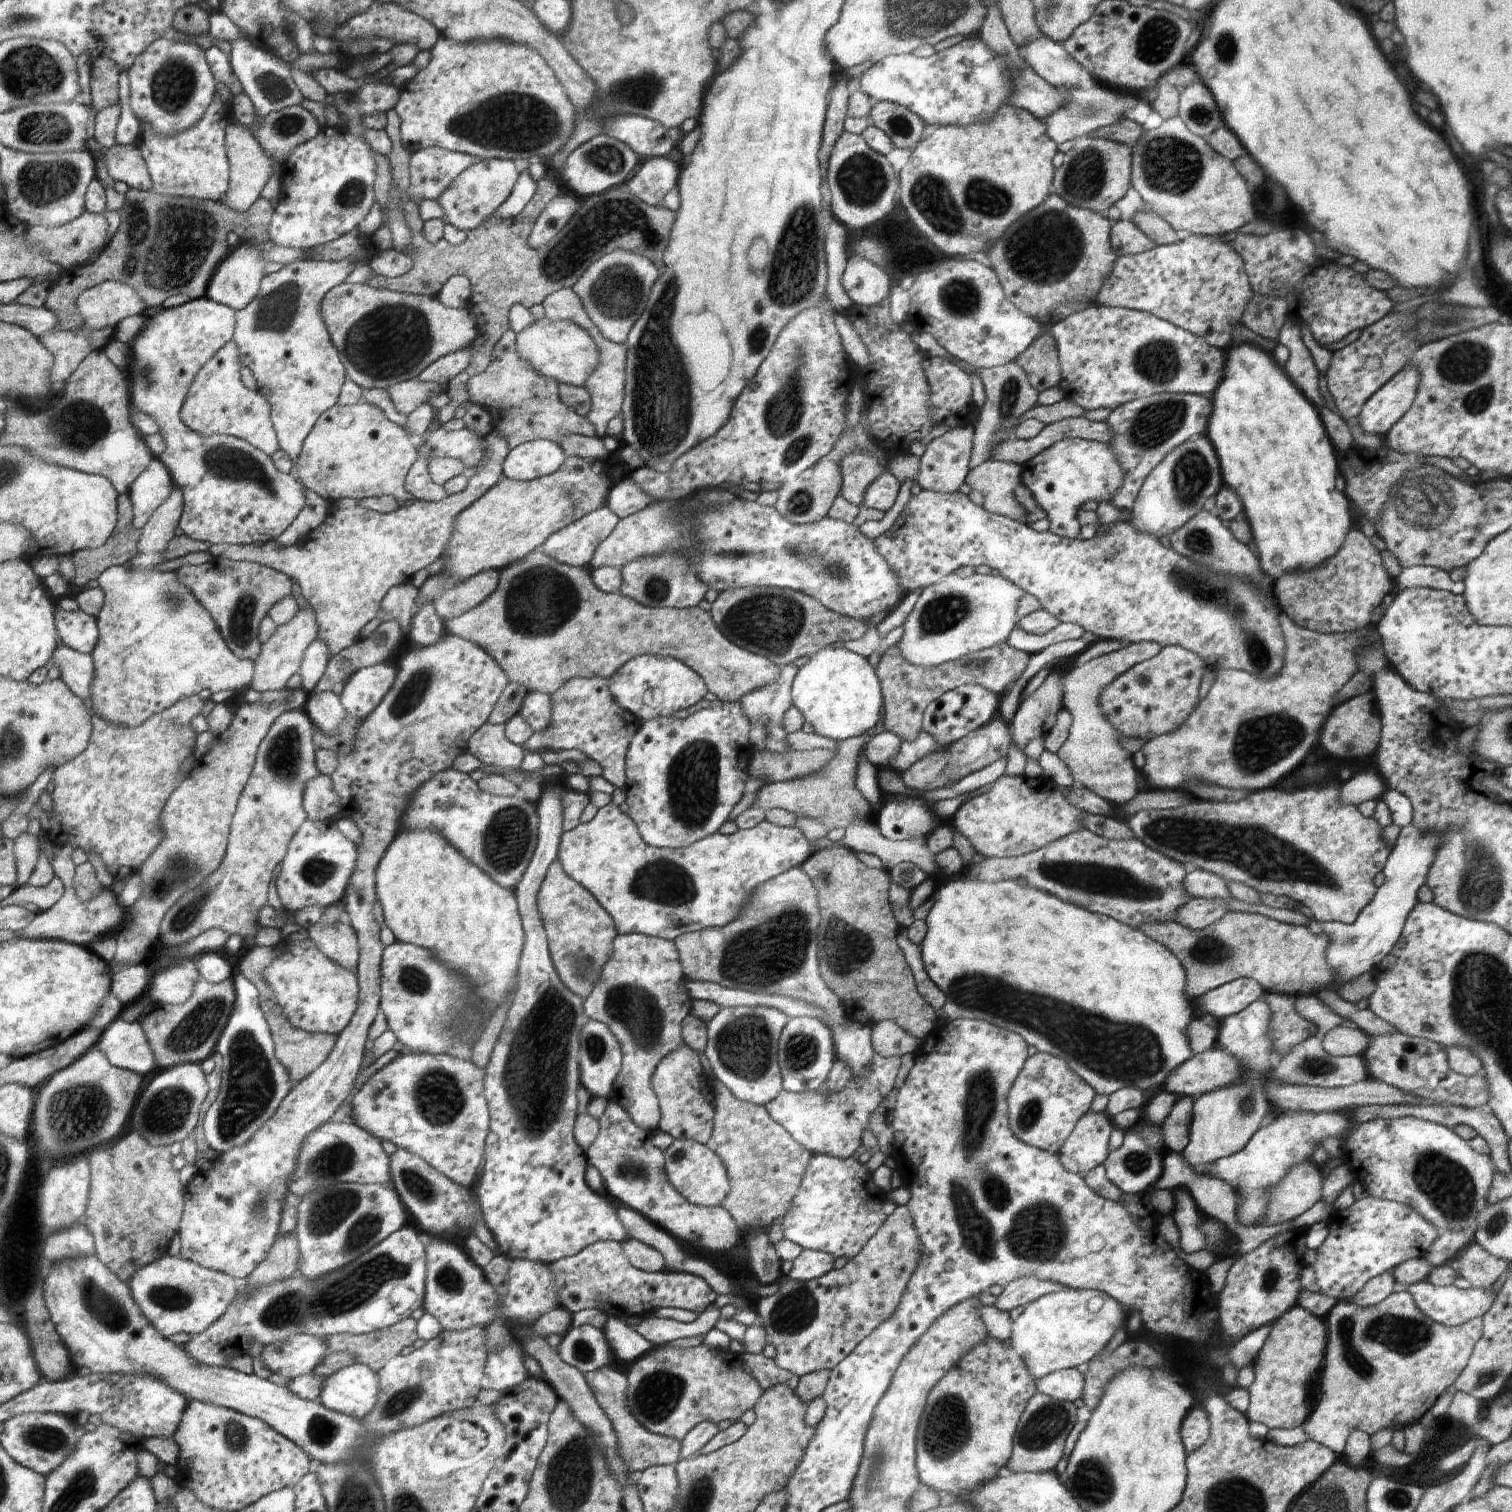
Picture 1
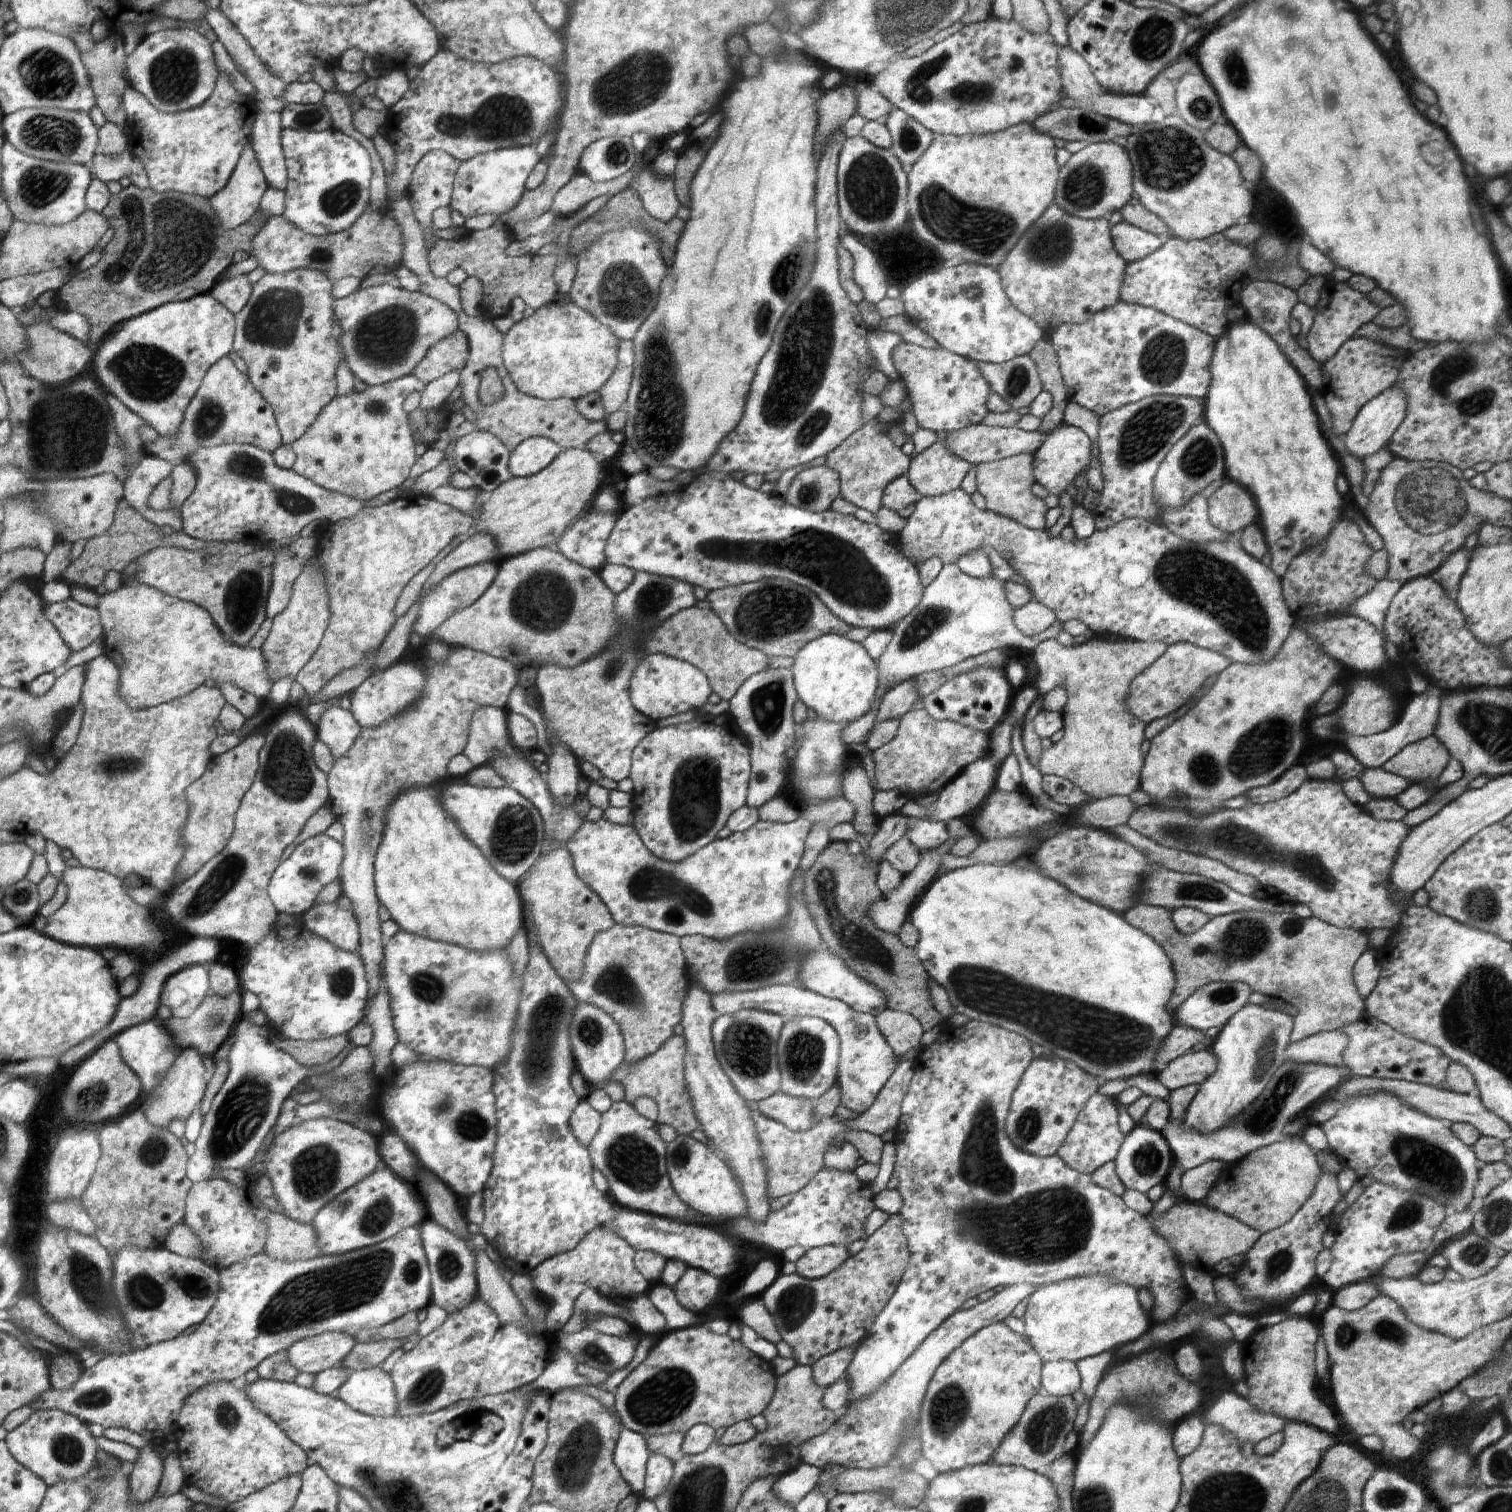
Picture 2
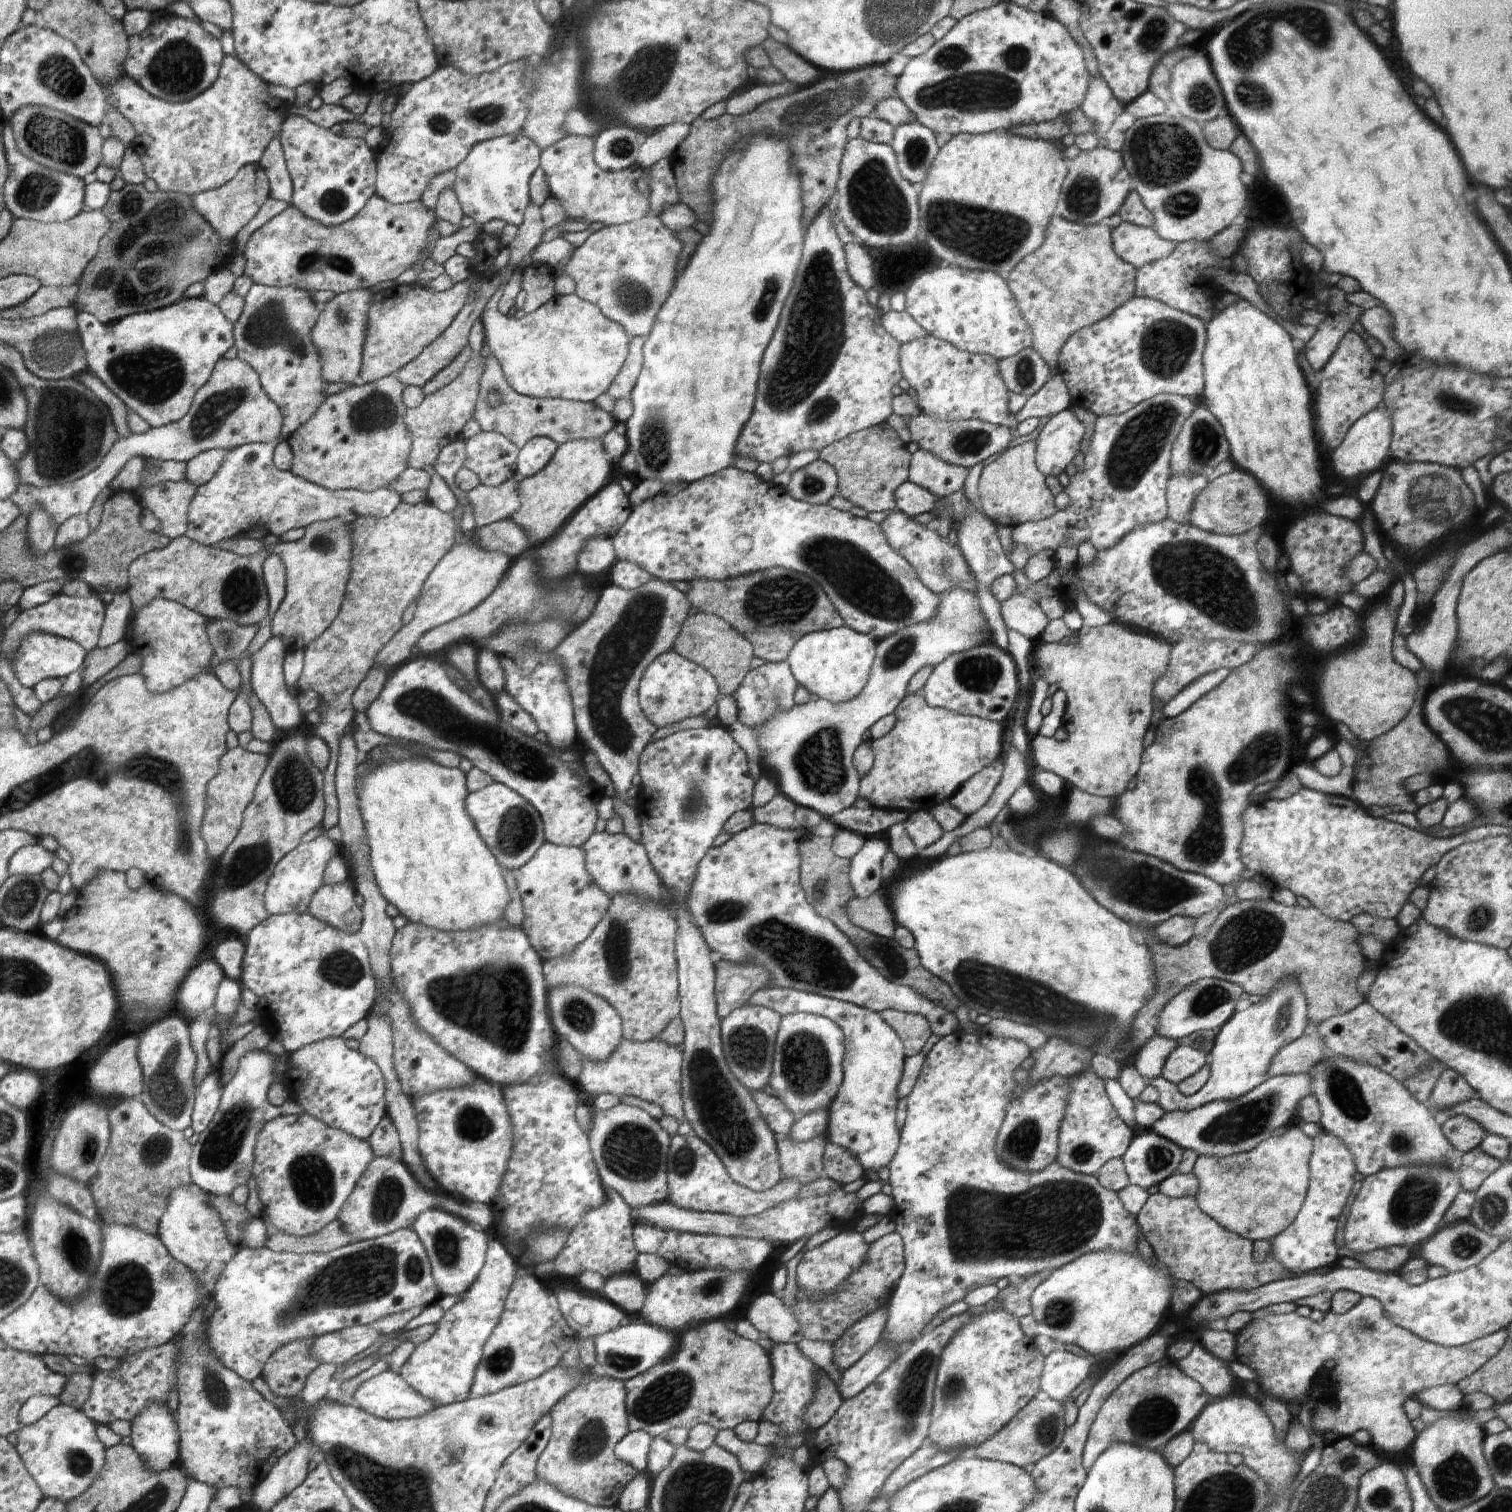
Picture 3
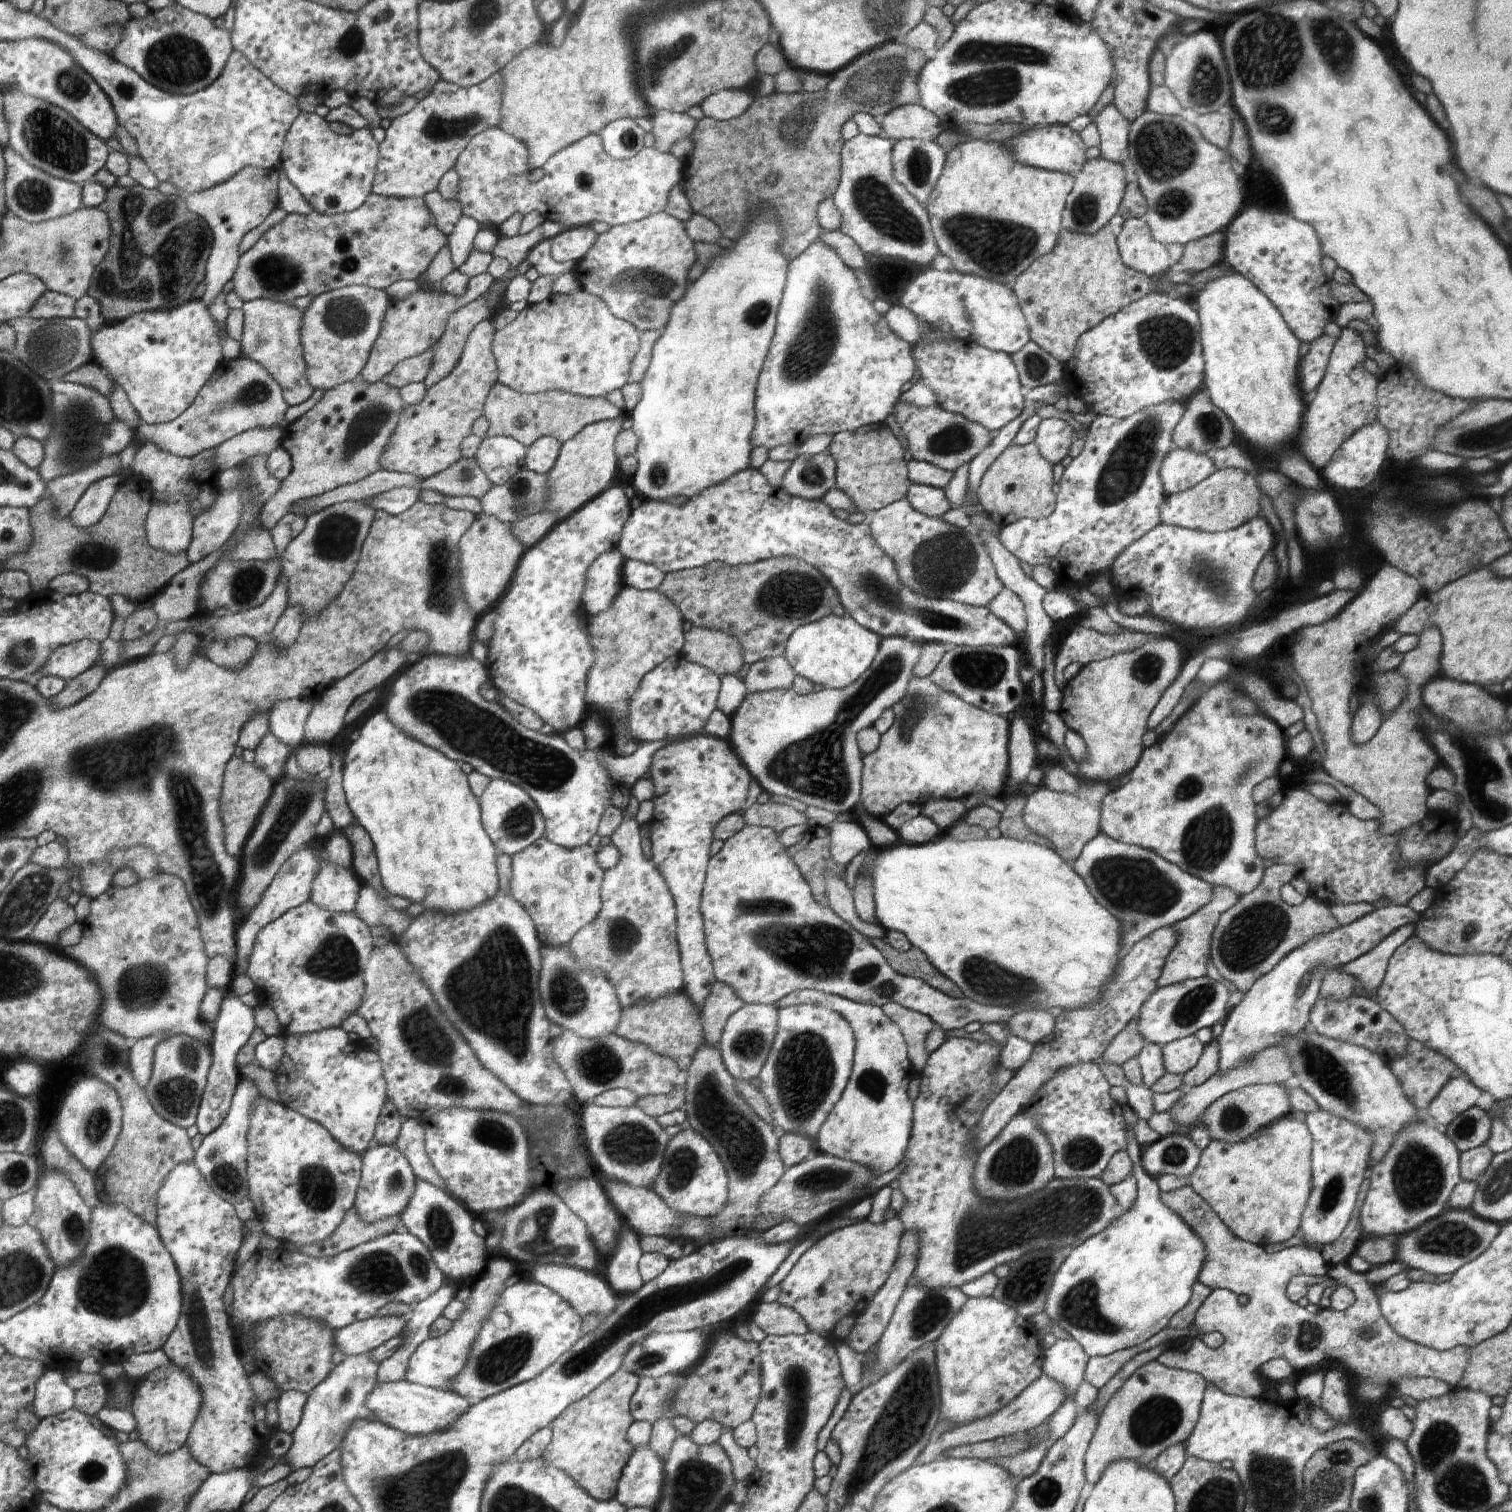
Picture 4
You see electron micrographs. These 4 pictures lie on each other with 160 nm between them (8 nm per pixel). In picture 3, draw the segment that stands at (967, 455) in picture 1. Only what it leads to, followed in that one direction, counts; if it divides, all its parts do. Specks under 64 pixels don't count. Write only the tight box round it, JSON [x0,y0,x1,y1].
[910,449,969,499]

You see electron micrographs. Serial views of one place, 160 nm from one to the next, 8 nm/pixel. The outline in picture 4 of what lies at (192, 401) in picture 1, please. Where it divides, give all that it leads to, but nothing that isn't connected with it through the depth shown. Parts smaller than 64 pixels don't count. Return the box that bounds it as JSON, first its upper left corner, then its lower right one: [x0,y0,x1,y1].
[136,356,289,458]

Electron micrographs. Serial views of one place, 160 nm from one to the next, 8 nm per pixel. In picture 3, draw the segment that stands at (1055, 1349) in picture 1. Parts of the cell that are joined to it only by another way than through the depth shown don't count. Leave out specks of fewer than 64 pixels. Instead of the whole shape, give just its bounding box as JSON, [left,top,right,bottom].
[1032,1251,1174,1360]

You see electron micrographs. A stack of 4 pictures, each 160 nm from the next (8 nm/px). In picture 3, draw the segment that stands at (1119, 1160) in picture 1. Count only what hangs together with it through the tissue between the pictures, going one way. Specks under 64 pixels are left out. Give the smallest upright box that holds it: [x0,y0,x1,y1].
[1121,1130,1183,1190]

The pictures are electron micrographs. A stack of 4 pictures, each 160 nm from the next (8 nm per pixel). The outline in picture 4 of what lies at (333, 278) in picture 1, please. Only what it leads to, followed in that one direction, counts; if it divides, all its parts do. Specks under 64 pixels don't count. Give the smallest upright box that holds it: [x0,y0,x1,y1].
[241,298,315,406]

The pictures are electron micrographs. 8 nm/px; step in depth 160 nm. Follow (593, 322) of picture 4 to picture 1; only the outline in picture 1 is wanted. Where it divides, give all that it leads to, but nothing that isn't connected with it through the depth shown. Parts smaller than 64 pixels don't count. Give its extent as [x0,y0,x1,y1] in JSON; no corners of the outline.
[517,320,600,387]

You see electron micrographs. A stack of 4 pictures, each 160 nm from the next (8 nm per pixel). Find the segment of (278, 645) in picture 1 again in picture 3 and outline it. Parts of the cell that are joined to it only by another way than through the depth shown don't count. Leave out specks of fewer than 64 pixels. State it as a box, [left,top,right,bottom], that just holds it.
[214,517,351,654]

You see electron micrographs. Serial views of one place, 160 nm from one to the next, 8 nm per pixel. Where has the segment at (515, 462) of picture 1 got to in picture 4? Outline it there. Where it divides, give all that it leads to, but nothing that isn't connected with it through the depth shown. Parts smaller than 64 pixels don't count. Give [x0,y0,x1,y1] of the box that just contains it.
[524,436,563,475]

